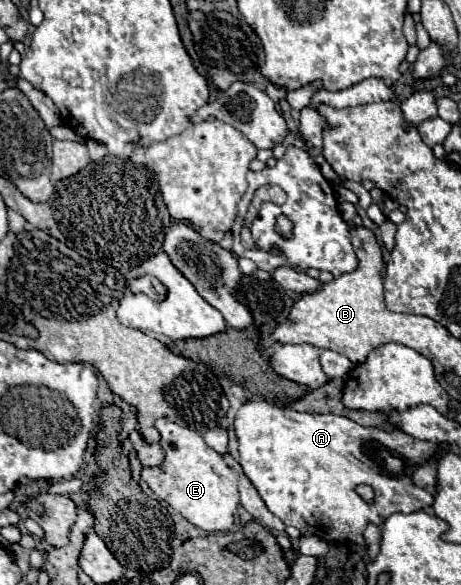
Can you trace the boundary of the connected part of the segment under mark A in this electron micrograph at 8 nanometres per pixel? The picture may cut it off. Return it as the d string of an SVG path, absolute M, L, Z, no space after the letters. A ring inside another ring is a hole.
M268 401L244 403L236 413L234 429L240 465L246 477L266 507L284 525L296 527L302 535L316 535L330 543L364 545L362 531L368 523L382 525L394 511L420 511L434 501L432 495L416 487L408 475L386 475L368 451L370 443L380 443L414 465L424 463L436 453L436 443L414 439L400 429L384 431L378 427L362 427L346 417L298 413ZM360 483L374 489L376 501L372 505L362 501L354 491Z

